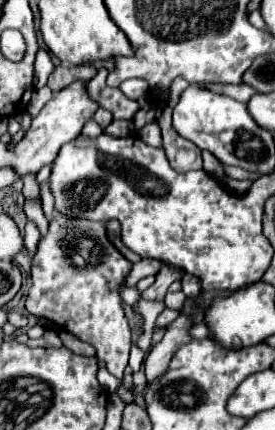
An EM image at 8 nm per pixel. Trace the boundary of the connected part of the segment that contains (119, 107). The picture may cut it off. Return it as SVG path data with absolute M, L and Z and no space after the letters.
M101 67L101 69L97 71L97 75L87 83L89 95L91 95L103 109L111 111L115 119L127 119L127 121L131 121L133 115L135 115L141 107L139 107L137 101L127 99L117 87L109 87L109 85L105 83L107 73L109 73L109 71L107 71L105 67Z

